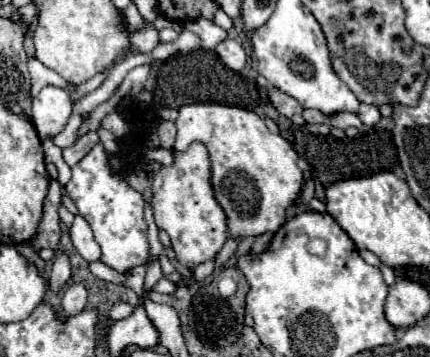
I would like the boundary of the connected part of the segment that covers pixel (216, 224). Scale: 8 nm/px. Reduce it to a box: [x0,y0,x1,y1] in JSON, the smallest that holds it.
[152,143,228,269]

